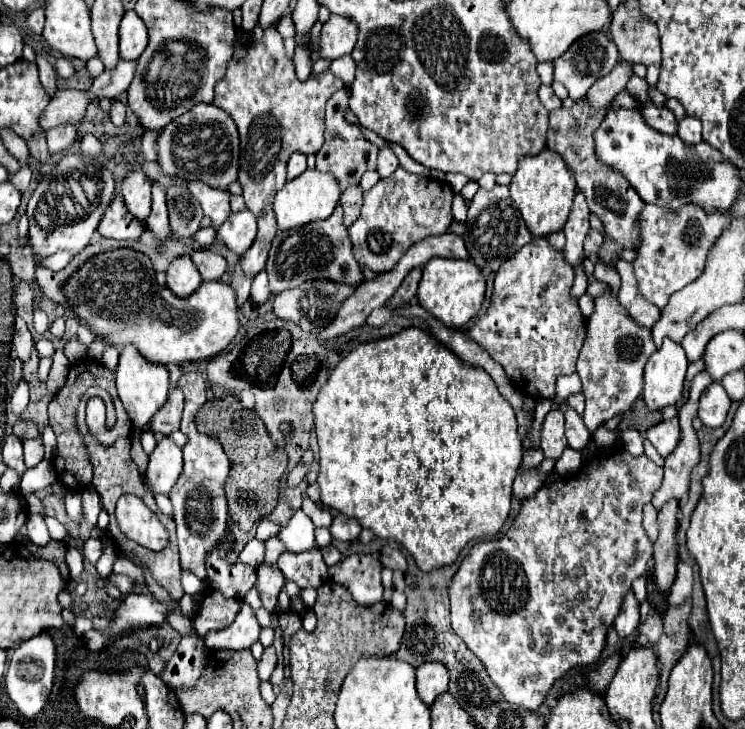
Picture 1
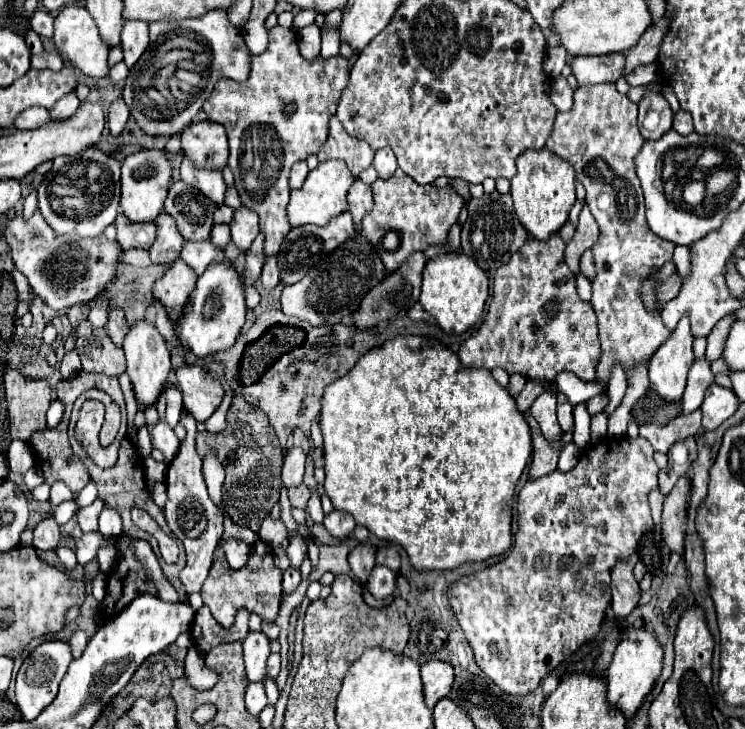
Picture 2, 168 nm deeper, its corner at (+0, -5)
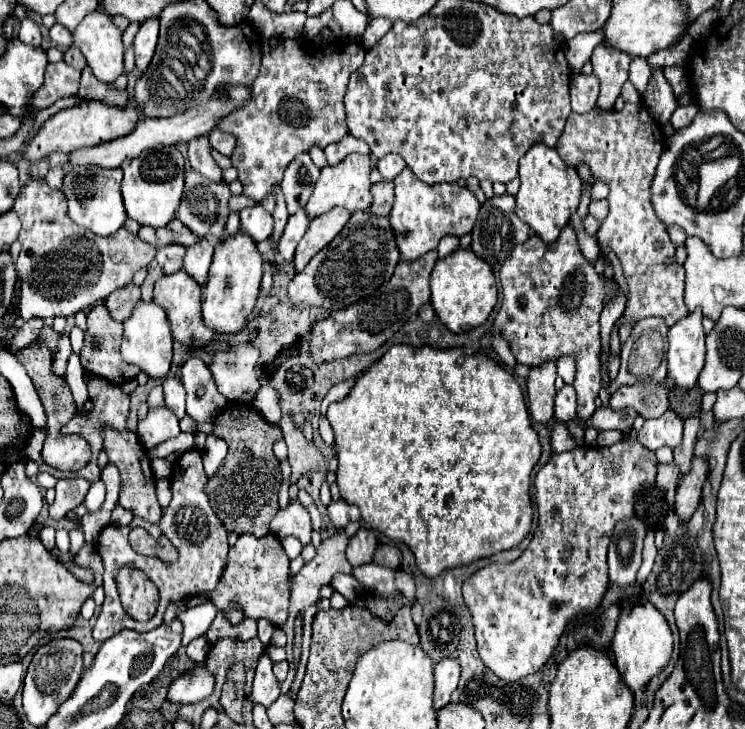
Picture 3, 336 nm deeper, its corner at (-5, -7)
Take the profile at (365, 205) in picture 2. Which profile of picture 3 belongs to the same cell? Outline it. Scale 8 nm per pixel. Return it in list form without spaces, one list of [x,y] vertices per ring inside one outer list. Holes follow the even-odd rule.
[[[381,180],[377,184],[371,184],[371,206],[369,212],[375,212],[375,216],[387,216],[393,204],[393,182]]]

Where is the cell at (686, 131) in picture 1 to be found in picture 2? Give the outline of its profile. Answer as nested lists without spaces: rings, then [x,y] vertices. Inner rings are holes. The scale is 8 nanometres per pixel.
[[[680,110],[680,112],[676,112],[674,114],[674,122],[672,122],[672,128],[676,130],[676,132],[680,132],[680,134],[690,134],[690,132],[694,132],[694,128],[692,128],[692,116],[690,116],[690,112],[686,112],[686,110]]]

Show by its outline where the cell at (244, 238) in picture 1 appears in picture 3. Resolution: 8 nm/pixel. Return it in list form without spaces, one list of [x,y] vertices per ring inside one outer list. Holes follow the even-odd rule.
[[[261,204],[241,210],[241,232],[251,236],[255,242],[263,242],[271,236],[273,218],[263,210]]]

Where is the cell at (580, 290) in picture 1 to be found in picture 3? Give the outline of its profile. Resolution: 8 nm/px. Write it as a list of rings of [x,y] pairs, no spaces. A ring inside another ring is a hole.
[[[595,200],[595,202],[591,202],[589,204],[589,214],[591,216],[595,216],[599,222],[603,222],[605,220],[605,216],[607,216],[607,202],[605,200]]]

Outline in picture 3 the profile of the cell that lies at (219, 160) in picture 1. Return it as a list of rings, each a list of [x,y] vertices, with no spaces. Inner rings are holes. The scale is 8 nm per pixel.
[[[217,128],[209,134],[209,142],[211,142],[211,146],[213,146],[215,150],[219,150],[219,152],[225,154],[225,156],[231,156],[231,152],[233,152],[233,148],[235,148],[235,138],[233,138],[231,134],[227,134],[227,132],[217,130]]]

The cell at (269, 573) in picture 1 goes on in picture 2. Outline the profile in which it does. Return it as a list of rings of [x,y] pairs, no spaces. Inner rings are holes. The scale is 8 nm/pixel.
[[[258,540],[256,544],[250,546],[248,562],[240,570],[232,570],[224,556],[216,558],[200,594],[204,604],[210,608],[212,616],[222,626],[234,624],[234,616],[240,608],[246,608],[248,612],[256,612],[266,622],[274,622],[280,610],[280,598],[282,598],[282,570],[274,564],[272,548],[266,542]]]

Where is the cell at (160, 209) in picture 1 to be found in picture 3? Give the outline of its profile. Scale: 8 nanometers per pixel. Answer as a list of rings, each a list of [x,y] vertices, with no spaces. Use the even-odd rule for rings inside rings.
[[[169,244],[157,250],[155,260],[159,262],[161,270],[165,274],[173,274],[183,268],[183,258],[185,258],[185,248],[181,244]]]

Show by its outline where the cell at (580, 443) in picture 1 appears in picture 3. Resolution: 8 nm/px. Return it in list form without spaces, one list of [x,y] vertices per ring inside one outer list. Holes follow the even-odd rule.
[[[563,386],[563,390],[557,392],[555,396],[555,416],[561,422],[573,420],[577,412],[577,396],[575,396],[575,388],[571,386]]]

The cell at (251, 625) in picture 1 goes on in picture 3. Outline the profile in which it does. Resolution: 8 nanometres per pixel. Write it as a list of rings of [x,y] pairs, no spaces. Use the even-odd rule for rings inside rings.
[[[269,648],[259,656],[259,664],[255,668],[255,680],[251,688],[251,700],[255,704],[271,706],[279,698],[279,680],[273,674],[273,662],[269,658]]]

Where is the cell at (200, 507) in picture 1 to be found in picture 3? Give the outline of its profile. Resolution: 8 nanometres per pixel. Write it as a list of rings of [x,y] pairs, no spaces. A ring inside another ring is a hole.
[[[195,448],[187,450],[185,454],[181,454],[181,458],[175,464],[173,478],[171,478],[173,500],[165,508],[165,514],[163,514],[163,522],[179,522],[179,530],[169,530],[169,532],[173,532],[171,534],[173,544],[179,548],[179,562],[175,562],[175,564],[167,564],[167,562],[161,562],[161,560],[147,560],[147,556],[125,554],[125,526],[119,528],[119,526],[109,524],[101,532],[97,552],[99,552],[99,556],[103,558],[103,564],[105,564],[105,580],[103,580],[105,602],[101,606],[101,614],[97,616],[97,622],[95,622],[95,628],[93,628],[93,638],[97,642],[103,642],[103,640],[111,638],[113,634],[117,634],[123,628],[131,628],[131,630],[137,630],[137,632],[153,630],[163,622],[163,614],[165,614],[169,604],[215,590],[215,586],[221,578],[221,572],[225,568],[229,544],[227,544],[227,530],[223,528],[221,520],[215,516],[213,508],[209,506],[209,500],[207,500],[207,494],[205,494],[205,484],[207,484],[207,476],[203,472],[199,450],[195,450]],[[125,566],[145,572],[145,576],[159,590],[157,612],[147,622],[137,622],[135,618],[131,618],[123,610],[123,604],[119,600],[119,590],[117,590],[117,580],[115,578],[117,578],[117,572]]]

